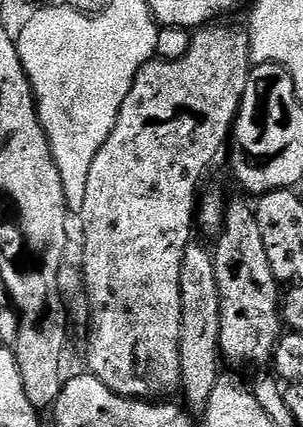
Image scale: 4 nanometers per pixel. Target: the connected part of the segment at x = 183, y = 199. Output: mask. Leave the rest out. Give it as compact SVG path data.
M207 24L195 31L192 34L192 41L188 52L184 52L184 56L180 56L180 60L172 60L164 62L161 60L151 60L145 66L140 68L140 72L136 76L136 80L132 84L132 88L128 92L128 96L124 96L124 104L118 113L116 124L110 127L110 135L108 140L104 140L104 144L100 148L100 152L96 152L96 160L92 160L92 168L88 172L88 188L84 191L84 208L80 211L82 218L82 234L86 239L82 242L82 282L86 285L86 302L90 305L90 334L91 338L86 342L86 362L89 373L95 374L104 385L113 394L119 394L125 398L137 398L139 400L166 400L169 394L177 395L179 393L182 377L180 376L180 260L184 260L184 252L192 245L190 238L190 229L195 229L196 226L196 203L199 201L200 193L198 194L198 181L202 178L202 173L209 168L214 162L214 157L218 153L223 153L224 147L227 145L230 137L230 131L234 129L234 119L238 117L238 109L242 103L244 96L244 88L250 79L252 63L250 60L250 35L245 29L242 30L238 26L218 26L222 24Z

